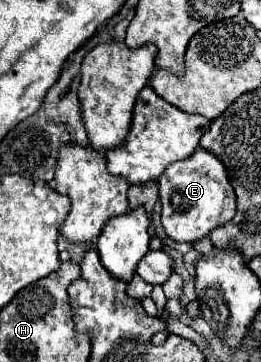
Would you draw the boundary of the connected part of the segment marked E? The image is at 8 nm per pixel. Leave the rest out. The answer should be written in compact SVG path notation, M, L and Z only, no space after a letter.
M196 149L196 153L184 161L178 161L166 169L160 187L162 201L162 225L170 239L178 243L196 243L200 239L210 237L210 233L226 225L236 215L236 195L228 181L224 165L204 149Z

